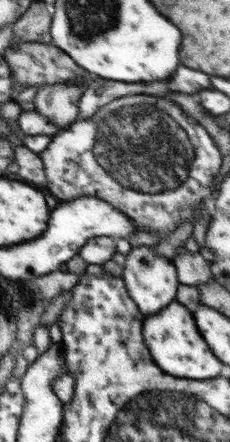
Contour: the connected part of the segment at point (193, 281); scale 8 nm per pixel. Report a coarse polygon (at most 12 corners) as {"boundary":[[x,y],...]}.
{"boundary":[[177,248],[172,262],[180,283],[197,286],[212,279],[199,252]]}

